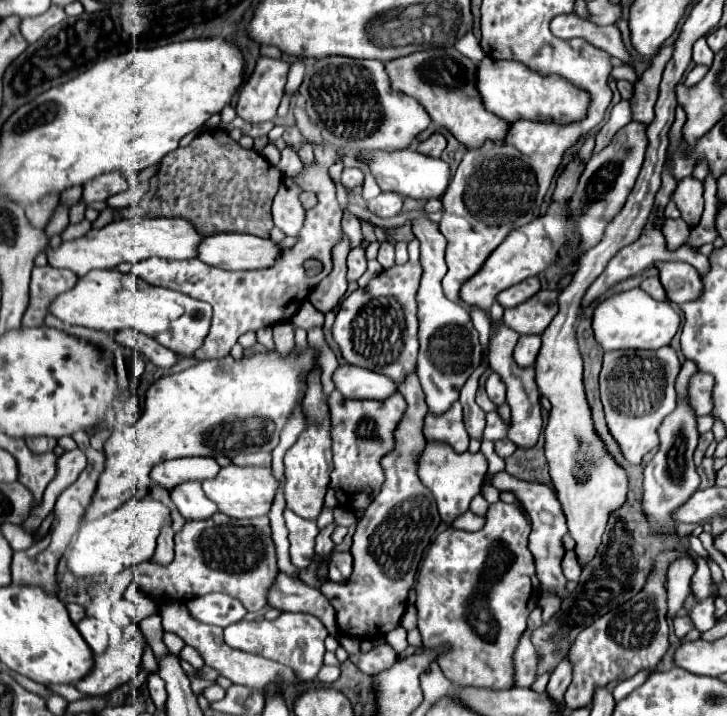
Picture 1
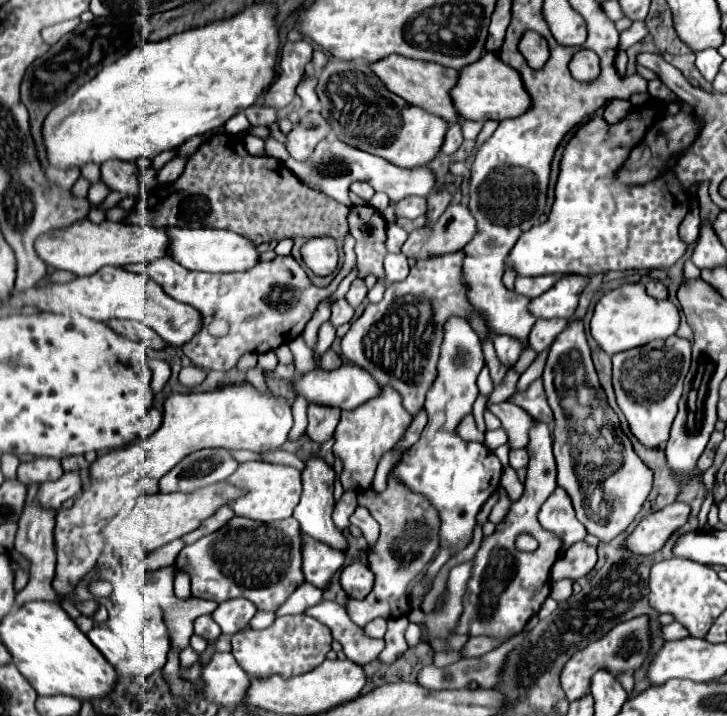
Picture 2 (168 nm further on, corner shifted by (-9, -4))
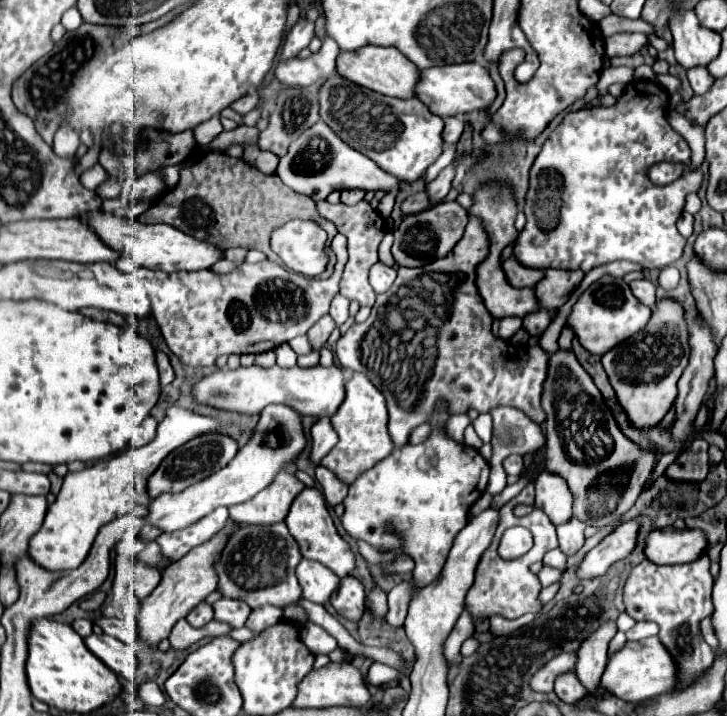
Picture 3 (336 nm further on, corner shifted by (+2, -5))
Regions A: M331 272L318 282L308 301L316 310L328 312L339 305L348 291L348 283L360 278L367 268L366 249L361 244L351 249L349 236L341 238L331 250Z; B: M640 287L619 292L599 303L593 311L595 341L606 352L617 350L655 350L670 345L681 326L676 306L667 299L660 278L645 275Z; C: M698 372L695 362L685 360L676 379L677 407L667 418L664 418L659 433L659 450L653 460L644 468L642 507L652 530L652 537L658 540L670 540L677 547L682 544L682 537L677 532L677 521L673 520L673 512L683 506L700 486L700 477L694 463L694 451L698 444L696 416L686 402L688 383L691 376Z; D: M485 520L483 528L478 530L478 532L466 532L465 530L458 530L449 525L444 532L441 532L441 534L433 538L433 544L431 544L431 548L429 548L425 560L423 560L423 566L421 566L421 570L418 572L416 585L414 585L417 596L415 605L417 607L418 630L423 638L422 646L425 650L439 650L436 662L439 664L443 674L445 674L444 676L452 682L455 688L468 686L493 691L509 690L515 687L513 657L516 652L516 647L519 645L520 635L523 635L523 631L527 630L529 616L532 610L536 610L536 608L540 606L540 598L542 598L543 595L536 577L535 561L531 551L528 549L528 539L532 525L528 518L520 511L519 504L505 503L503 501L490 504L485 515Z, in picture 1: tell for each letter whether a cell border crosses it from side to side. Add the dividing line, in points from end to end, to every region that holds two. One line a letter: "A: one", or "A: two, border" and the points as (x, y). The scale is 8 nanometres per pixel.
A: two, border (352, 249), (345, 261), (347, 269), (346, 278), (349, 281)
B: two, border (639, 287), (658, 301), (668, 302)
C: one
D: one

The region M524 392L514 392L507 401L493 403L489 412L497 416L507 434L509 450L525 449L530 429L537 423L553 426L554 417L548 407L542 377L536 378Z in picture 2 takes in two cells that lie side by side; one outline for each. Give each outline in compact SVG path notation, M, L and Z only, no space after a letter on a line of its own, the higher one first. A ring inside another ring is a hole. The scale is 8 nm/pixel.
M542 377L536 378L529 385L524 392L514 392L507 402L512 402L512 404L516 404L516 406L526 410L530 416L534 417L537 423L544 423L552 427L554 417L552 410L548 407Z
M507 401L493 403L489 412L499 418L501 427L507 434L509 450L525 449L528 446L530 429L537 424L533 416Z

